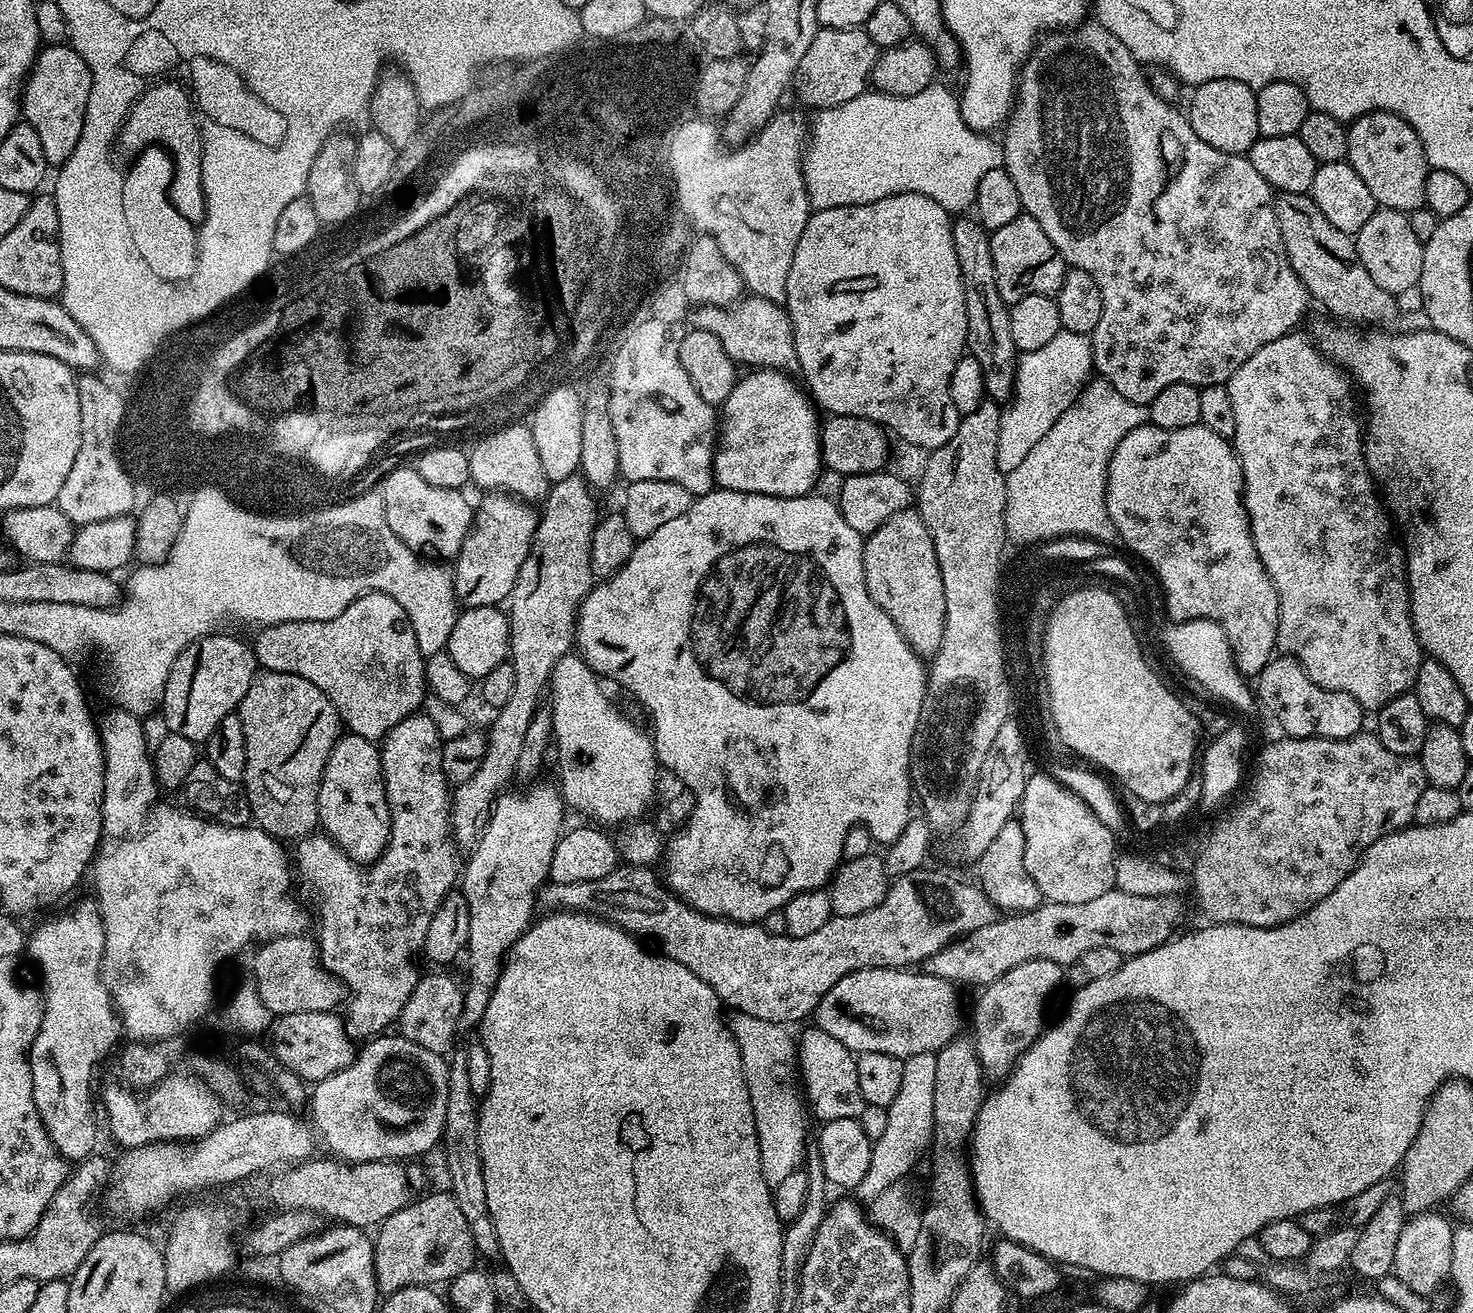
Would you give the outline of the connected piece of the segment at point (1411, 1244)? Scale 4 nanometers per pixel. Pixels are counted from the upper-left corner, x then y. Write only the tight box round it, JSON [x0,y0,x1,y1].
[1392,1211,1453,1296]

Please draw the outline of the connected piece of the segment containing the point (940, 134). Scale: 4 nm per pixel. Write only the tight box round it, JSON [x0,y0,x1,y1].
[802,82,1004,214]

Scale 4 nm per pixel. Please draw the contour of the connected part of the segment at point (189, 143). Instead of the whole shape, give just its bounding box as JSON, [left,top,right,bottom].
[124,84,204,190]

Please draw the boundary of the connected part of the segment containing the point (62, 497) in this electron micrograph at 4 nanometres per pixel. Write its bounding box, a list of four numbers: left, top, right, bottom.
[54,374,132,526]

